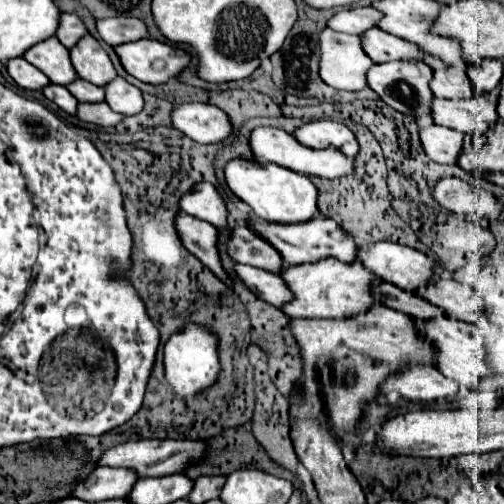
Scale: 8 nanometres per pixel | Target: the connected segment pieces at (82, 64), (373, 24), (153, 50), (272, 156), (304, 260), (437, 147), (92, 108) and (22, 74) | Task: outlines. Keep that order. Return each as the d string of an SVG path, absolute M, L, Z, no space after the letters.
M91 34L83 36L83 40L79 40L75 48L71 48L71 62L77 68L79 78L91 84L107 86L111 80L117 78L117 70L111 58L101 48L101 42Z
M373 6L367 8L351 8L335 14L331 18L329 28L337 32L347 32L347 34L363 34L371 28L377 28L377 22L383 18L383 12L379 12Z
M137 40L115 48L125 70L141 82L165 84L189 68L191 56L159 40Z
M271 126L255 128L249 142L251 142L251 150L253 150L257 162L263 162L263 164L273 162L277 166L289 168L289 170L305 174L305 176L317 176L317 178L333 180L333 178L349 176L355 170L355 158L343 154L339 148L327 146L327 148L315 150L315 148L309 148L309 146L301 144L299 140L295 140L295 136L291 136L291 134L287 134L285 130L279 130L279 128L271 128Z
M317 216L315 220L309 220L307 224L251 222L251 228L279 250L279 254L285 258L285 264L313 264L313 262L321 262L325 258L337 258L339 262L345 262L345 264L359 262L359 246L355 244L353 236L349 232L345 232L339 224L335 224L335 220L331 220L331 218Z
M439 124L423 126L419 130L419 136L421 136L421 144L427 156L439 164L457 164L457 158L463 154L463 150L471 142L469 134L455 132Z
M99 102L99 104L79 104L77 118L97 126L117 126L125 116L111 110L107 102Z
M25 58L9 60L7 72L21 88L27 88L27 90L43 90L47 84L51 84L51 80L47 76L43 76L43 72L39 68L35 68L33 64L29 64Z

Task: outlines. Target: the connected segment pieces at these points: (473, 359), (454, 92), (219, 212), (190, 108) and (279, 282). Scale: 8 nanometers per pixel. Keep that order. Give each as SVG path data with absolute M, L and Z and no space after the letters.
M445 316L445 318L435 318L431 322L425 320L423 328L427 328L427 336L431 336L431 340L435 340L435 348L439 348L439 364L435 364L439 372L467 386L469 390L475 390L479 384L483 384L483 380L489 378L489 368L483 350L483 336L475 324Z
M443 68L435 72L431 90L435 90L437 98L463 98L467 92L467 98L475 94L475 88L471 84L471 78L461 68Z
M211 182L195 184L195 188L183 196L181 210L213 224L219 230L227 228L227 204Z
M203 102L177 106L173 110L173 128L201 144L223 142L233 132L231 116L227 116L225 110Z
M235 264L237 276L265 302L281 308L293 300L293 292L285 284L285 280L279 274L269 274L265 270L245 266L245 264Z

